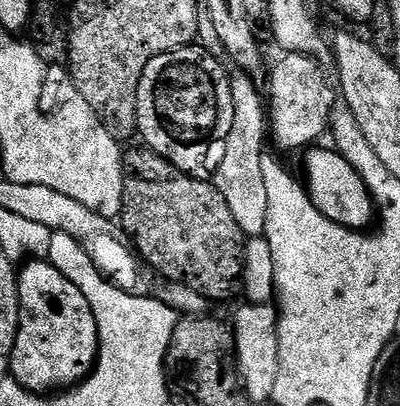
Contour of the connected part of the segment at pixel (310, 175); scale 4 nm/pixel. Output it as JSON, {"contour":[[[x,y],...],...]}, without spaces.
{"contour":[[[315,146],[305,152],[307,155],[304,186],[309,199],[325,219],[331,219],[332,222],[338,223],[342,227],[350,227],[353,231],[369,228],[375,222],[376,208],[374,198],[364,185],[360,173],[356,173],[356,169],[352,169],[352,165],[348,165],[346,158],[339,155],[337,150],[331,149],[329,146],[327,146],[328,148],[322,146]]]}

